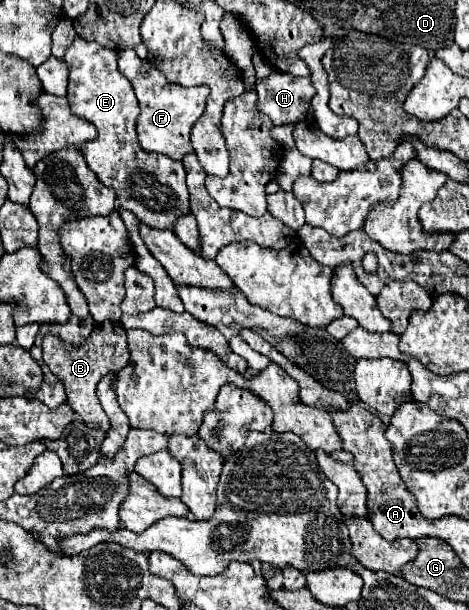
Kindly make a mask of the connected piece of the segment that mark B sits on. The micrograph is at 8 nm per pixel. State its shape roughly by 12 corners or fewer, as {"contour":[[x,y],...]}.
{"contour":[[101,322],[79,346],[43,338],[43,360],[89,428],[109,420],[95,388],[129,362],[125,328]]}

